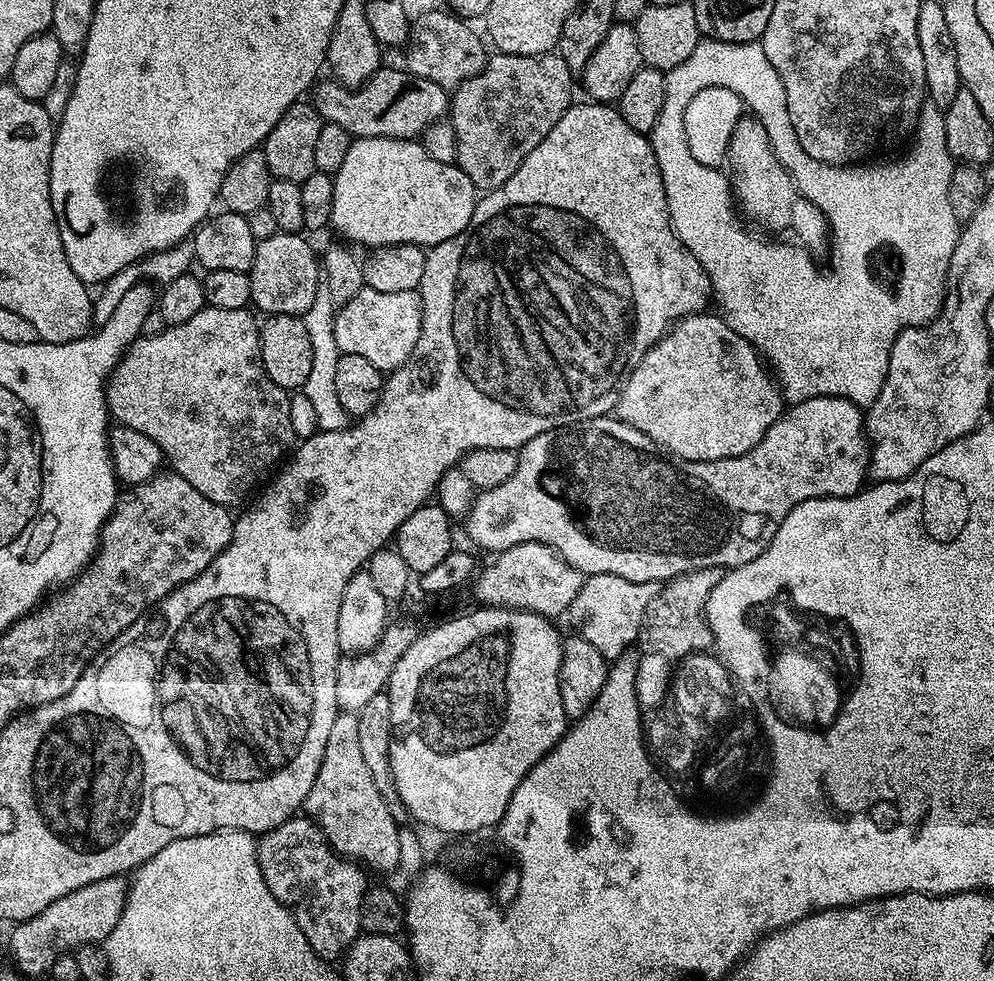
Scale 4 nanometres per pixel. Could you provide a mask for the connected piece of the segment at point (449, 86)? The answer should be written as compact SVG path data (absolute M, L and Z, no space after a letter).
M451 11L424 12L413 19L410 24L408 43L402 61L403 67L413 72L418 78L430 78L430 82L438 82L446 90L455 90L464 80L470 79L484 68L484 44L481 33L471 28L472 24L465 22Z

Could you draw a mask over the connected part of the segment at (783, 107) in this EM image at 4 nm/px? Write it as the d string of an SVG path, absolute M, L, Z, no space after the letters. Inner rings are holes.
M702 38L698 42L698 46L694 46L694 54L690 54L690 58L686 58L686 62L682 62L682 66L674 66L668 72L664 73L664 81L666 82L666 98L662 98L662 114L658 114L658 122L654 122L654 130L650 134L652 149L654 150L654 158L658 158L658 170L662 170L662 182L664 183L664 189L666 190L666 202L668 203L668 213L670 214L672 229L675 230L678 234L678 238L682 242L682 246L686 246L686 250L690 250L690 254L694 254L694 258L698 258L698 262L702 262L702 266L706 270L706 274L712 283L712 295L714 297L714 304L717 304L717 306L720 307L720 309L718 309L718 315L720 319L726 322L726 326L730 326L730 330L734 330L734 334L738 334L742 338L746 338L746 342L750 342L752 345L754 345L754 347L756 347L756 351L759 352L761 357L763 357L763 359L766 361L767 367L774 373L775 379L780 385L780 391L784 393L784 399L789 405L794 405L798 402L802 402L806 398L818 398L819 396L837 396L838 398L846 398L850 402L854 402L862 410L867 409L869 404L873 404L873 402L875 402L875 400L878 398L878 394L882 390L884 379L888 373L890 350L897 343L900 333L903 332L906 328L923 328L925 324L928 324L933 318L935 318L935 316L937 316L937 314L940 312L940 303L942 303L944 300L944 285L948 279L948 263L950 262L950 254L954 254L954 246L956 245L956 238L958 235L958 221L956 221L954 218L954 210L950 210L950 178L954 174L956 164L954 163L952 155L950 154L950 146L946 146L946 122L935 111L925 111L923 113L922 119L919 121L919 123L917 123L914 129L914 137L916 136L916 141L913 142L912 150L909 152L908 157L906 157L905 160L896 160L893 162L893 164L876 164L873 166L873 168L864 168L868 166L841 166L838 164L827 164L826 162L818 162L818 158L810 158L810 154L806 154L806 150L802 150L802 146L798 142L798 138L794 134L792 123L790 122L790 110L788 109L788 103L786 102L786 90L778 78L778 70L774 70L774 66L770 66L770 62L766 58L763 43L753 42L750 44L731 44L730 42L722 42L721 40ZM705 90L727 90L729 92L733 92L737 98L743 100L745 109L747 109L751 115L755 116L756 119L760 121L761 126L764 127L766 134L770 138L770 146L774 150L774 154L778 158L778 162L782 162L784 171L790 174L790 178L793 180L793 182L796 183L797 190L799 190L810 202L814 202L814 206L818 206L818 210L822 210L822 214L828 220L828 230L830 233L830 253L832 252L832 260L834 263L836 263L836 272L819 272L819 270L816 269L815 262L812 261L815 259L813 259L813 257L809 255L809 253L805 251L803 247L796 246L796 249L794 249L792 252L790 245L779 244L779 242L776 241L779 239L769 238L767 235L761 234L756 230L747 232L747 230L744 229L742 225L740 225L741 217L738 215L737 209L734 207L734 197L732 195L729 177L725 175L725 173L719 168L702 166L702 162L698 162L698 158L694 158L694 154L690 154L690 150L686 146L686 134L684 133L684 127L682 126L682 114L686 114L687 104L696 99L696 97Z

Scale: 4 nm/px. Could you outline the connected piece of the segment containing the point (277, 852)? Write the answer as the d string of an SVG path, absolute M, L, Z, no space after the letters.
M295 816L283 823L282 826L276 827L270 832L263 833L259 842L257 843L257 856L259 858L259 869L262 870L263 881L269 887L270 892L284 905L290 908L292 916L295 918L295 924L304 933L306 940L309 942L311 948L314 950L316 956L325 962L334 962L332 960L341 959L347 952L349 946L361 935L362 929L361 922L361 904L364 901L364 896L368 889L368 882L366 882L367 873L363 867L355 861L350 861L346 858L341 858L333 851L332 845L327 841L324 832L320 830L319 825L316 824L311 817L308 816Z

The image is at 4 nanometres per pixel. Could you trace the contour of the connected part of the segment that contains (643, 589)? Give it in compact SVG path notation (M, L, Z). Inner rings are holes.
M594 574L585 579L584 585L578 590L578 598L574 598L566 616L572 619L576 627L573 629L578 635L611 662L637 643L646 606L658 595L660 589L661 585L657 582L630 582L614 574Z

